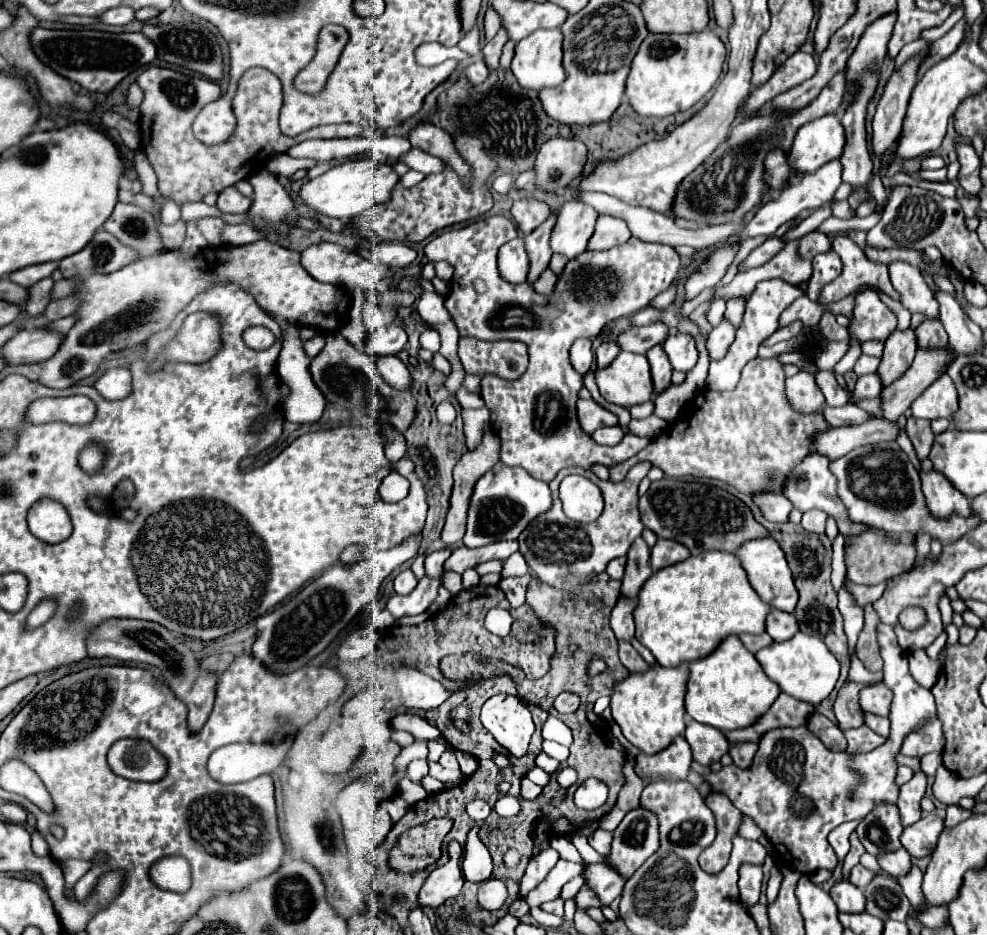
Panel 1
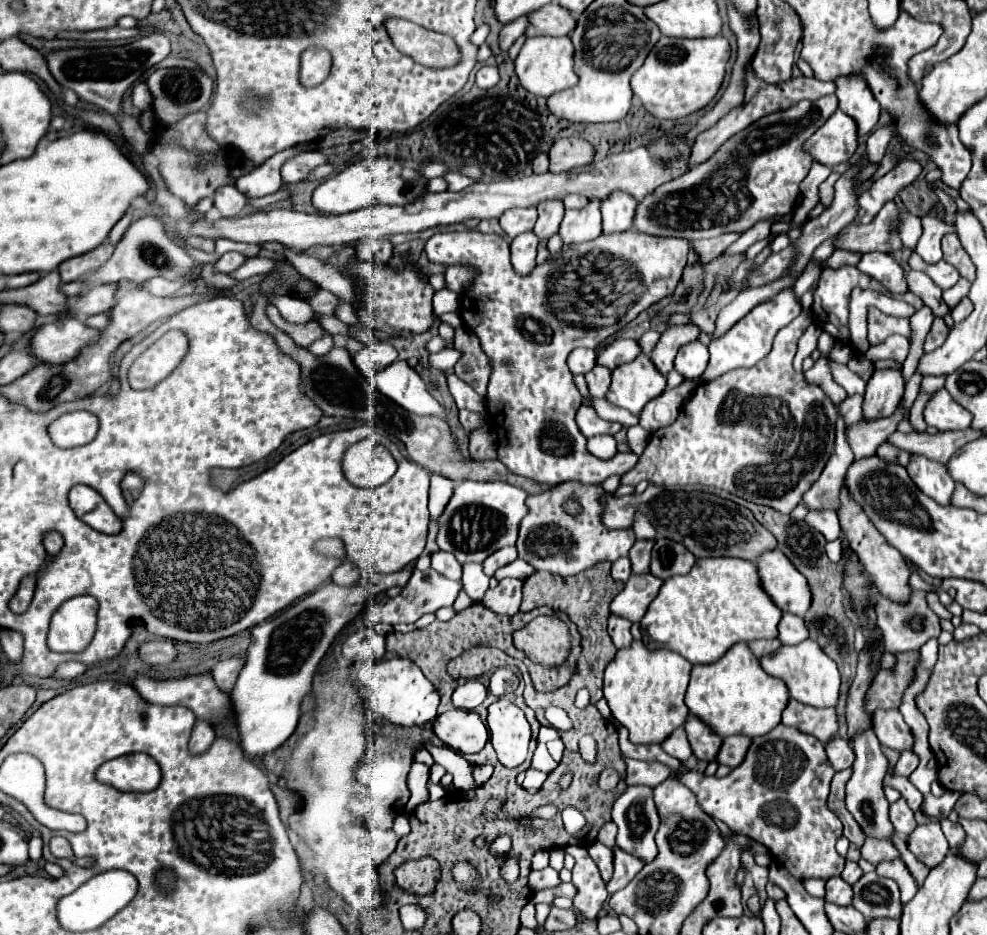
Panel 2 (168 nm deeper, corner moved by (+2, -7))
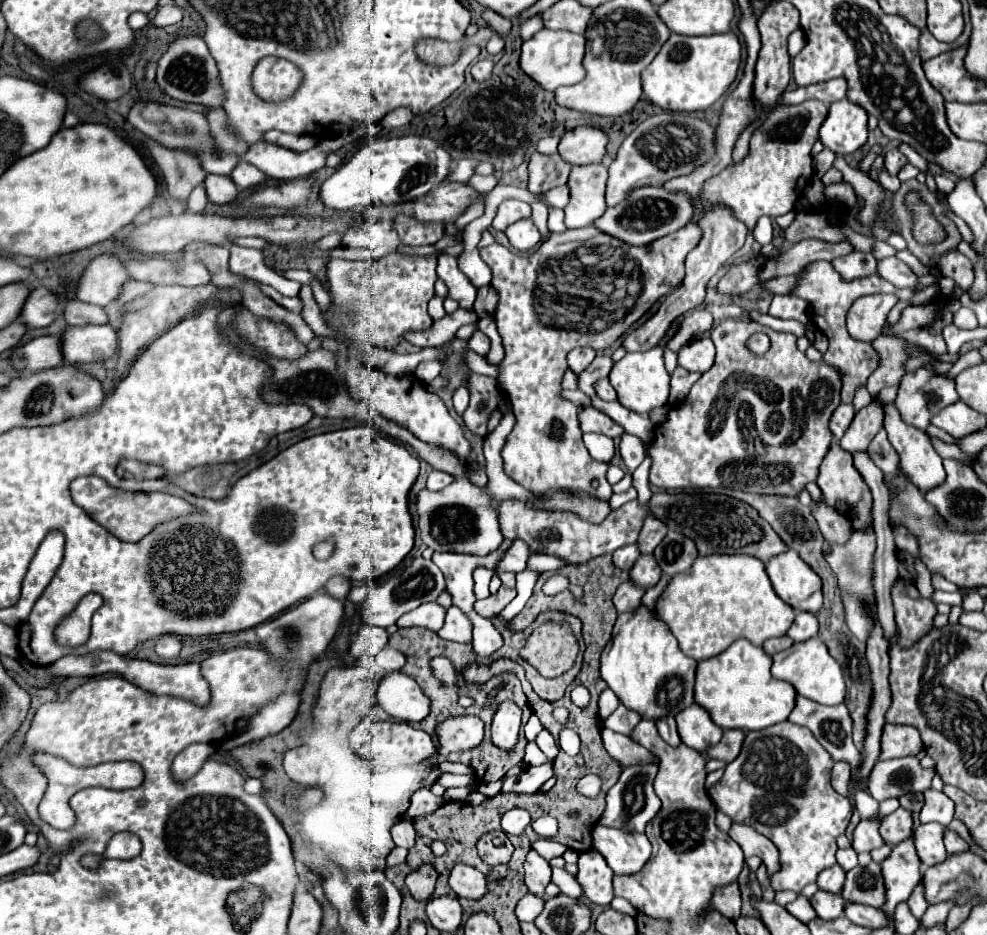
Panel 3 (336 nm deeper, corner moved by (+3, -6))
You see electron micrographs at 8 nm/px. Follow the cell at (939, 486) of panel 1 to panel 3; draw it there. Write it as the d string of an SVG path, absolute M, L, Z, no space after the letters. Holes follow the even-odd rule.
M886 403L884 405L884 411L886 411L886 417L884 417L884 429L888 431L888 439L890 443L894 445L894 449L898 451L900 455L900 469L904 471L904 475L916 483L916 487L920 491L932 491L936 487L940 487L944 481L946 481L946 471L942 467L942 457L934 451L928 435L920 429L914 429L914 427L908 427L902 419L900 419L900 413L896 411L894 403Z

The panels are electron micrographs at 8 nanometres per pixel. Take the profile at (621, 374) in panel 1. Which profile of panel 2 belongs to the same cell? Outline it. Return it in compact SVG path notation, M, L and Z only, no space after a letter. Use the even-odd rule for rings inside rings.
M641 354L637 360L617 366L613 372L613 382L607 392L607 400L639 416L645 404L657 398L665 390L665 376L653 368L653 360Z

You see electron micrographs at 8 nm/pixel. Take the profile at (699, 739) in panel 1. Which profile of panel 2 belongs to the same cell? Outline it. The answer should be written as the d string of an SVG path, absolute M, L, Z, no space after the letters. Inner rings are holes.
M689 716L689 720L685 722L685 732L687 732L687 738L689 738L689 744L691 744L691 750L693 754L699 758L699 760L705 760L705 762L713 762L719 748L721 748L721 742L723 738L717 736L703 720L699 720L697 716Z

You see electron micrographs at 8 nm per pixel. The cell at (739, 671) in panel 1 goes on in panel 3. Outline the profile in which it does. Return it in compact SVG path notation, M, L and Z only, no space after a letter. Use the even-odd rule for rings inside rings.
M738 639L724 653L698 663L694 701L704 707L722 729L754 731L776 725L788 719L796 701L796 691L788 681L774 679L770 675L770 665L772 659L764 655L762 647L752 645L748 639Z

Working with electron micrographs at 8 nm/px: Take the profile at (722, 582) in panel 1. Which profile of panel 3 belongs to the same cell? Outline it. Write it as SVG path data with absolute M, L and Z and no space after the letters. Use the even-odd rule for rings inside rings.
M706 555L694 561L692 571L678 573L670 579L662 595L654 605L656 617L668 625L670 633L678 639L678 645L684 655L704 661L720 655L728 649L728 645L740 637L750 639L750 643L760 645L764 639L780 637L792 625L796 613L790 605L786 605L772 589L770 579L764 571L764 563L760 559L752 559L750 555Z

